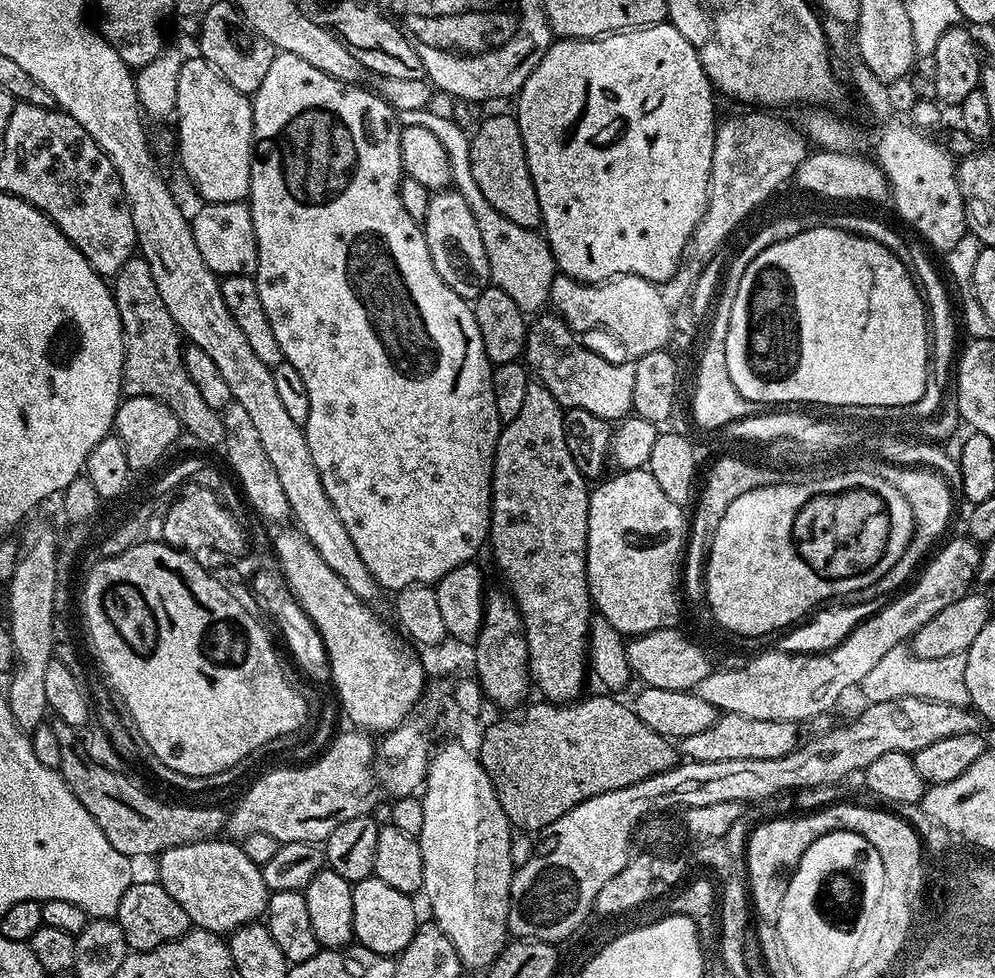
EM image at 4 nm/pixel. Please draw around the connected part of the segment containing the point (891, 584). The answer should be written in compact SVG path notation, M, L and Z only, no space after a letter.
M868 458L858 460L858 462L860 462L862 470L866 470L870 474L878 474L880 478L890 482L896 490L903 494L910 504L913 534L910 544L906 546L906 550L902 554L902 558L898 558L898 562L894 562L894 566L890 566L890 570L885 576L878 578L878 582L866 586L861 592L846 594L842 598L845 605L866 604L872 599L878 598L879 595L889 595L903 589L917 575L921 564L933 551L935 544L942 538L940 536L947 530L948 524L952 520L952 499L954 499L948 481L944 479L942 474L933 469L898 466L888 463L888 461L880 461L879 464L874 464L874 460L868 460Z

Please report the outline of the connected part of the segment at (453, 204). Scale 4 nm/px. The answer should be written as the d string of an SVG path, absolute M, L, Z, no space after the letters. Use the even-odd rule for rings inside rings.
M441 190L432 193L430 198L430 210L426 210L426 218L422 221L426 246L430 250L430 258L434 258L434 270L458 294L463 300L474 302L482 290L490 287L492 275L490 274L490 262L486 262L486 246L482 246L482 233L478 230L478 222L474 222L474 214L470 214L470 206L466 206L466 198L455 190Z

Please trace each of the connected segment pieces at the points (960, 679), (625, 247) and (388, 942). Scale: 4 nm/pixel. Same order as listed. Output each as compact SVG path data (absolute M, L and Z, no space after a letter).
M901 646L890 650L870 669L870 674L862 678L858 692L865 696L868 704L890 702L894 698L926 698L934 702L950 702L967 705L966 655L946 658L918 658L911 647Z
M671 22L651 24L649 28L633 28L627 32L613 32L594 40L560 38L548 45L546 54L520 88L514 115L522 134L530 178L538 194L542 232L556 260L557 269L563 275L581 282L603 282L626 275L641 276L660 286L663 280L675 274L684 251L689 251L695 228L707 210L711 156L714 154L718 125L715 98L713 86L708 81L706 70L702 70L702 62L698 62L694 46L690 46L690 42L678 34Z
M375 874L352 884L354 898L354 918L352 919L352 935L355 943L375 954L397 957L400 951L414 938L418 927L416 908L412 905L413 897L402 890L394 890L394 886L386 886Z

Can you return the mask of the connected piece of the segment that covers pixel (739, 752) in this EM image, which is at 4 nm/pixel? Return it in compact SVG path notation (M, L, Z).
M726 712L717 715L710 730L690 734L685 740L679 741L678 748L687 759L702 762L726 762L730 758L782 758L801 747L800 730L794 722L746 718L742 714Z

